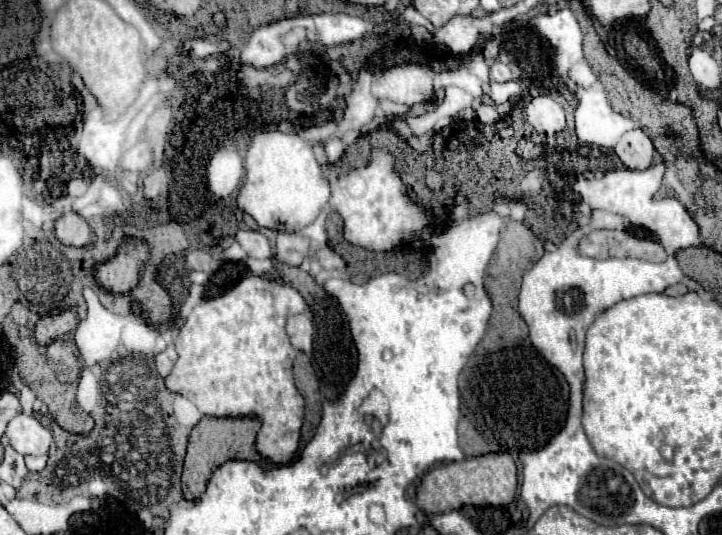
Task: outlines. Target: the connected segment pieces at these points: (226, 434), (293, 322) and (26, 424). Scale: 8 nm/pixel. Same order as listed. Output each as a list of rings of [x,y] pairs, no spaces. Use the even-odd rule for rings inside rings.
[[[203,417],[191,431],[187,457],[183,465],[183,497],[187,501],[199,499],[217,467],[231,459],[243,459],[243,461],[255,461],[259,463],[261,457],[257,455],[253,443],[255,435],[259,431],[257,419],[217,419],[217,417]]]
[[[293,315],[287,321],[287,333],[291,337],[291,345],[297,351],[303,351],[311,355],[311,343],[313,343],[313,325],[307,315]]]
[[[19,413],[7,425],[11,447],[21,455],[43,455],[49,451],[53,433],[41,425],[33,415]]]

